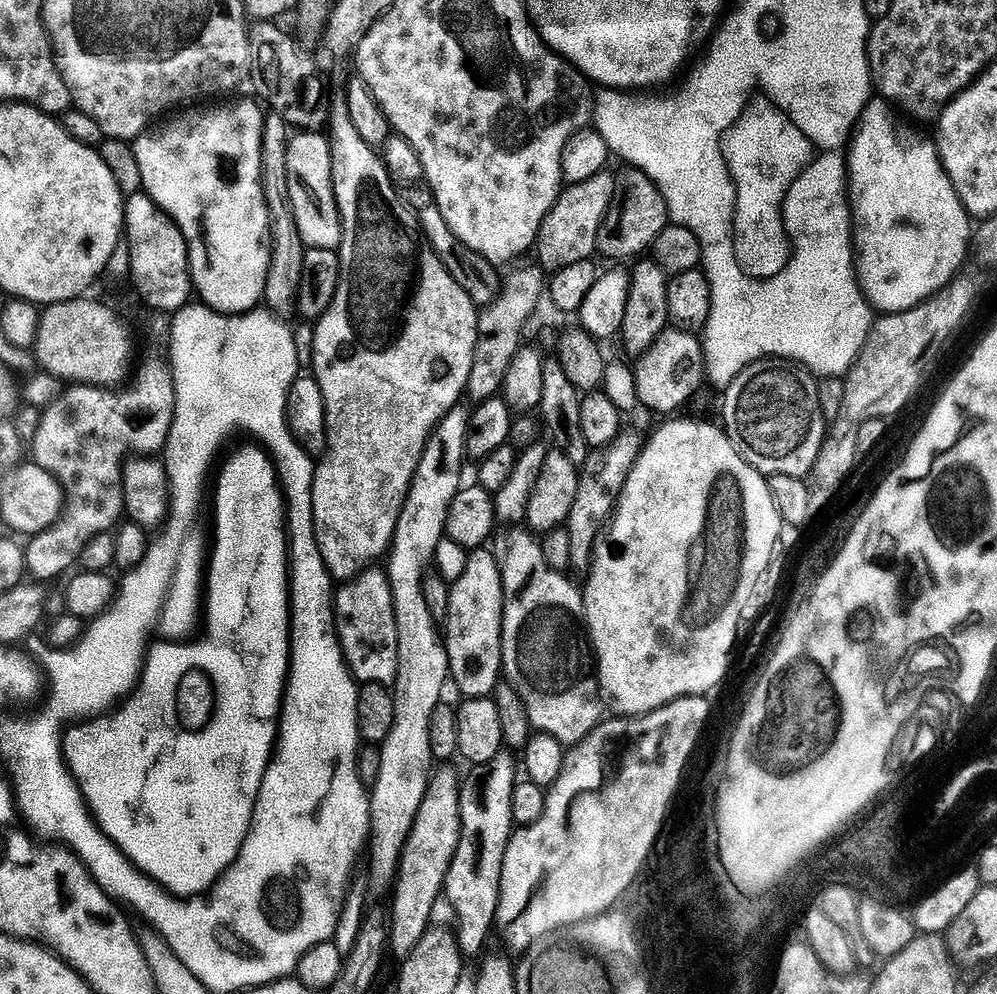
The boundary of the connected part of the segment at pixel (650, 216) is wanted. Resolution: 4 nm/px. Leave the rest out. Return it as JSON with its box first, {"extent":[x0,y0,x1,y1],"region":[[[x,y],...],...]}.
{"extent":[596,166,670,262],"region":[[[628,166],[623,170],[625,172],[620,177],[615,177],[612,204],[604,215],[596,239],[599,255],[612,260],[608,262],[628,262],[624,260],[630,259],[631,256],[643,257],[651,249],[658,234],[662,234],[662,230],[670,223],[668,207],[656,183],[639,168]]]}

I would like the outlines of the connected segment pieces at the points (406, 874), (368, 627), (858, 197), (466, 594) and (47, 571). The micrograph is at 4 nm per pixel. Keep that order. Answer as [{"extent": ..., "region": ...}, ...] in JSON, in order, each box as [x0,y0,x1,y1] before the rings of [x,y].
[{"extent":[390,766,462,960],"region":[[[452,766],[441,767],[444,769],[440,771],[437,769],[429,779],[417,818],[403,850],[403,858],[400,860],[392,896],[394,906],[390,930],[392,952],[398,960],[407,959],[413,947],[428,931],[435,903],[443,895],[445,876],[461,840],[462,780],[454,769],[448,767]]]},{"extent":[334,566,398,685],"region":[[[372,566],[360,572],[358,576],[341,583],[334,592],[334,623],[336,634],[340,637],[340,649],[344,651],[344,663],[348,671],[361,685],[378,683],[376,676],[368,676],[368,672],[360,672],[360,668],[368,668],[368,660],[398,660],[398,630],[394,614],[394,598],[392,583],[388,581],[387,571]]]},{"extent":[846,98,974,313],"region":[[[883,98],[869,99],[868,105],[864,107],[864,113],[860,115],[860,123],[854,129],[854,135],[850,141],[850,147],[846,152],[846,191],[852,211],[852,239],[854,241],[854,267],[856,278],[865,300],[877,313],[897,313],[910,311],[918,307],[924,301],[932,299],[937,293],[947,288],[957,277],[964,264],[964,259],[970,256],[970,241],[974,236],[974,224],[964,208],[964,203],[958,198],[950,178],[946,174],[944,164],[940,161],[940,154],[935,143],[923,140],[912,128],[899,124],[892,117],[893,105]]]},{"extent":[443,547,504,697],"region":[[[487,547],[471,553],[466,574],[451,585],[448,593],[448,629],[443,629],[444,644],[448,648],[450,679],[458,682],[461,697],[491,697],[501,683],[500,668],[504,662],[504,583],[500,573],[502,564]]]},{"extent":[25,482,125,580],"region":[[[94,482],[82,487],[80,498],[74,502],[74,508],[63,513],[60,519],[44,532],[37,533],[25,547],[25,567],[38,580],[50,580],[58,577],[83,555],[84,550],[99,534],[109,533],[119,516],[125,511],[124,489],[121,483],[106,482],[103,486]]]}]

